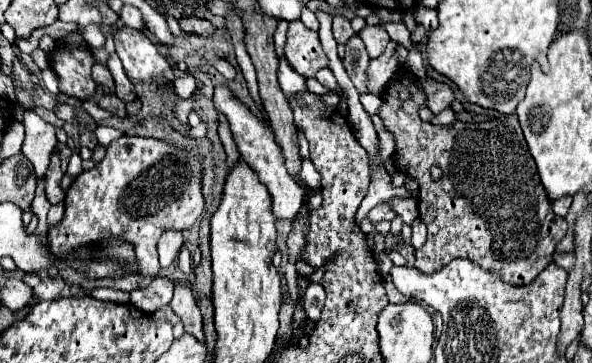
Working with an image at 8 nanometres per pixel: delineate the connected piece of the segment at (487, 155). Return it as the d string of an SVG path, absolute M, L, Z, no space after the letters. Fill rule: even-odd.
M401 67L389 81L379 111L385 127L395 137L395 167L419 181L419 219L427 225L427 241L421 249L417 249L415 267L423 273L435 273L449 261L465 257L497 273L505 283L531 283L551 263L555 245L563 239L563 233L567 233L567 221L563 217L557 217L551 209L551 201L547 199L547 193L539 181L535 161L529 155L517 117L503 115L491 123L453 123L439 127L419 119L417 111L423 101L425 93L415 85L413 75L405 67ZM433 165L439 165L443 169L441 181L433 181L429 177L429 169Z

